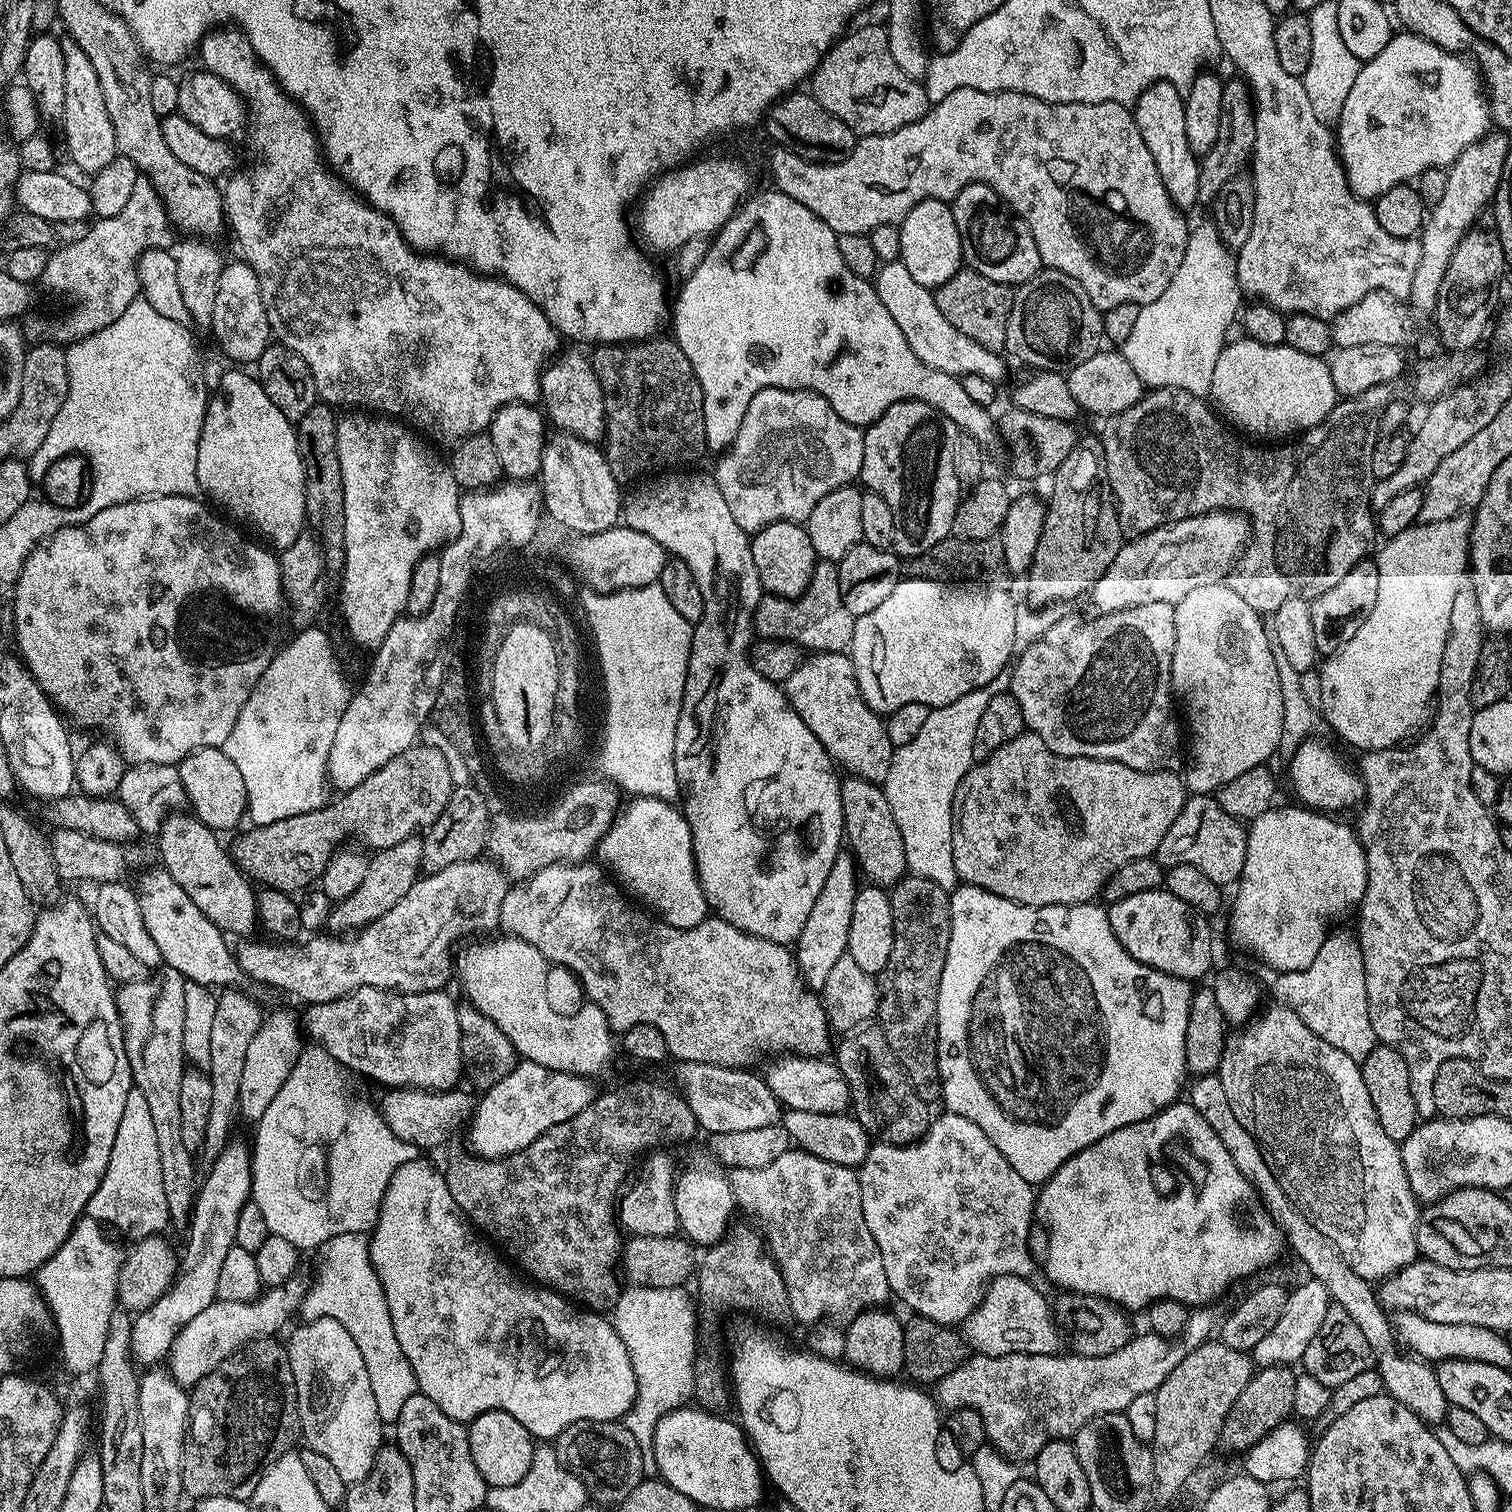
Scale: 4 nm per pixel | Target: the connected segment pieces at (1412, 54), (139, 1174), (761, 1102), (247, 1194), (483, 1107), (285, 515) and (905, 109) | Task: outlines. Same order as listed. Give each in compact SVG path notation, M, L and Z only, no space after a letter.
M1400 30L1393 35L1390 42L1386 42L1386 50L1382 50L1382 54L1378 54L1374 58L1361 63L1358 78L1354 78L1354 86L1350 86L1350 94L1346 94L1346 106L1342 106L1342 114L1338 123L1335 125L1334 139L1340 162L1344 166L1344 173L1348 179L1348 189L1356 196L1359 196L1361 200L1372 202L1375 201L1377 196L1386 194L1386 190L1390 190L1394 186L1415 181L1426 170L1451 166L1467 147L1470 147L1471 144L1478 143L1489 132L1490 105L1479 71L1463 55L1455 52L1447 52L1426 38L1416 36L1413 32L1407 30Z
M136 1087L126 1094L122 1122L118 1122L118 1134L114 1134L114 1150L110 1150L110 1166L106 1166L102 1182L98 1182L98 1190L94 1190L94 1198L90 1198L86 1214L101 1226L117 1228L122 1235L132 1236L133 1241L163 1233L163 1228L169 1227L154 1122L150 1119L150 1106L146 1106L146 1098L142 1098Z
M679 1061L675 1065L676 1084L681 1096L690 1106L692 1119L709 1134L730 1134L732 1131L760 1130L781 1123L780 1099L770 1090L767 1079L748 1072L747 1067L727 1068L721 1064Z
M229 1142L218 1158L207 1169L208 1177L203 1177L196 1193L196 1202L192 1205L190 1223L187 1225L188 1245L178 1260L178 1271L176 1281L172 1283L166 1294L158 1298L154 1306L147 1308L145 1312L135 1313L132 1322L132 1355L135 1363L140 1366L156 1366L167 1357L172 1350L172 1343L178 1338L180 1331L186 1326L186 1322L191 1322L206 1306L210 1306L216 1301L216 1290L218 1288L218 1273L222 1270L222 1261L226 1254L236 1242L236 1231L238 1230L238 1213L242 1211L242 1206L250 1203L252 1194L252 1153L249 1145L235 1144Z
M521 1059L502 1082L494 1082L479 1097L470 1117L468 1144L477 1157L486 1160L511 1158L516 1151L530 1146L546 1130L574 1118L591 1104L594 1091L587 1079L574 1073L547 1069L538 1062Z
M244 370L232 371L236 372L221 374L216 389L211 389L208 408L204 412L204 425L198 442L200 492L208 495L209 501L217 500L229 512L227 515L233 521L241 520L236 522L241 525L249 524L258 535L269 540L267 543L273 549L282 550L290 546L294 538L301 536L306 528L304 471L296 441L296 430L293 421L288 420L286 414L282 414L282 410L278 410L278 406L270 402L270 398L266 398L266 390L262 390L255 375L248 373L247 376L244 373L247 371Z
M883 23L868 24L857 32L840 37L820 60L810 77L810 95L834 118L846 122L857 137L881 136L910 122L918 122L928 112L927 87L919 79L908 76L890 54L888 30Z

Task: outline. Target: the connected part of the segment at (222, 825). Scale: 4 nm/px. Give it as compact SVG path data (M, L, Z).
M223 747L200 748L180 761L178 767L187 803L194 815L206 826L224 834L227 828L232 828L240 819L245 819L248 807L246 782L242 782L238 766L234 766L234 762L226 758Z

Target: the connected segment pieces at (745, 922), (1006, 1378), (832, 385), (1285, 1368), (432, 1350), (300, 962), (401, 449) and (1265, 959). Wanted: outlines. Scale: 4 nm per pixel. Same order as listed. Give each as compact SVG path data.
M672 470L667 474L657 475L649 484L644 484L632 497L625 499L622 504L622 520L627 527L634 529L641 536L654 538L658 546L662 546L669 557L686 562L690 566L690 574L694 574L694 582L698 582L698 590L702 590L704 599L704 613L702 618L693 627L690 658L688 659L688 673L686 686L682 698L682 710L677 722L677 737L674 739L674 770L680 783L682 797L682 811L686 822L690 826L692 835L692 849L696 859L696 873L708 900L709 909L720 919L730 922L738 930L751 936L766 938L770 942L778 942L789 946L795 945L814 902L822 894L830 868L834 865L836 856L842 852L844 840L844 819L842 818L842 800L840 798L840 783L834 761L828 756L827 750L822 746L811 732L810 727L793 710L791 702L785 696L784 689L779 683L768 681L758 674L749 660L749 649L754 643L754 625L752 615L762 595L758 570L754 566L754 554L749 533L734 522L734 514L730 514L730 506L726 506L726 498L722 498L722 490L711 475L703 476L700 472L692 470Z
M1196 1306L1188 1313L1188 1321L1184 1327L1182 1338L1169 1338L1167 1336L1159 1336L1153 1332L1144 1330L1142 1334L1133 1335L1132 1341L1129 1342L1122 1350L1114 1350L1114 1354L1102 1354L1102 1358L1090 1358L1089 1356L1077 1356L1075 1354L1057 1354L1047 1356L1046 1354L1026 1354L1022 1350L1016 1351L1014 1354L1006 1354L1005 1356L982 1356L979 1354L969 1355L962 1366L958 1366L958 1370L950 1370L950 1374L946 1374L946 1378L942 1378L939 1384L934 1388L934 1399L941 1409L953 1410L955 1408L973 1408L981 1415L982 1425L985 1427L987 1443L993 1448L1007 1456L1010 1460L1017 1462L1035 1461L1036 1455L1042 1450L1042 1446L1046 1446L1046 1442L1051 1440L1066 1440L1075 1437L1078 1430L1082 1430L1082 1426L1086 1426L1086 1422L1090 1422L1090 1418L1094 1418L1098 1414L1110 1414L1111 1412L1125 1413L1130 1402L1141 1394L1156 1393L1158 1386L1162 1386L1162 1382L1166 1382L1166 1374L1170 1374L1170 1370L1174 1370L1174 1366L1178 1366L1178 1362L1182 1362L1182 1358L1186 1358L1188 1352L1193 1352L1198 1346L1208 1343L1210 1337L1217 1331L1218 1316L1212 1313L1213 1309L1208 1306Z
M769 190L769 192L760 192L749 195L738 207L732 217L721 226L716 232L714 239L709 246L709 252L702 264L698 266L694 274L689 276L688 280L679 285L680 297L670 312L670 325L676 333L674 339L676 345L690 358L690 366L694 366L694 374L702 386L704 395L704 429L706 430L706 448L709 453L723 453L729 445L732 444L733 437L737 434L737 428L742 424L742 418L746 416L746 406L764 388L803 388L809 392L817 392L830 406L834 406L834 414L846 422L857 426L867 426L875 422L890 406L894 406L903 400L921 400L930 406L934 406L950 422L954 422L961 433L972 436L979 444L987 445L987 440L994 436L994 416L987 408L983 408L978 402L973 402L966 390L962 390L962 382L959 376L951 376L943 373L942 370L928 368L919 360L918 355L914 354L902 331L898 328L892 315L882 304L876 293L875 283L871 279L860 279L850 270L838 248L837 234L822 222L802 202L794 202L786 194Z
M1287 1364L1260 1368L1253 1371L1252 1381L1238 1394L1238 1402L1230 1406L1230 1414L1226 1414L1226 1422L1222 1422L1219 1447L1228 1452L1244 1454L1264 1435L1270 1434L1279 1424L1293 1415L1294 1386L1297 1373Z
M417 1158L398 1166L398 1170L390 1178L384 1201L380 1204L380 1216L376 1226L370 1233L368 1253L372 1265L382 1282L386 1294L386 1304L390 1306L390 1318L394 1322L394 1334L398 1338L398 1346L402 1346L402 1354L406 1354L406 1362L410 1362L410 1370L414 1370L414 1378L419 1392L430 1402L435 1402L442 1414L450 1414L450 1418L461 1422L471 1422L478 1414L490 1410L502 1410L518 1418L522 1426L537 1441L555 1441L566 1426L579 1420L615 1420L627 1417L628 1411L636 1401L636 1379L634 1366L630 1362L630 1354L626 1354L626 1342L618 1338L616 1325L596 1310L581 1310L575 1303L569 1302L559 1292L551 1288L537 1286L535 1283L523 1284L482 1241L477 1229L473 1227L467 1216L461 1212L458 1202L454 1202L454 1194L450 1194L444 1172L431 1168L423 1158Z
M477 858L474 860L466 860L454 862L453 865L446 866L445 869L437 872L427 873L423 878L416 881L406 895L400 898L394 907L388 913L382 914L375 921L365 925L359 929L355 934L349 935L347 938L341 938L336 934L316 934L311 937L309 944L300 944L301 942L268 942L272 944L263 944L257 938L240 938L235 941L234 955L241 973L248 975L254 980L261 980L264 984L269 984L272 988L281 988L284 992L293 992L298 999L301 1000L304 1006L309 1004L325 1004L326 1002L334 1002L338 998L342 998L346 994L350 994L359 988L387 988L398 992L439 992L445 987L444 983L454 976L454 949L457 947L456 939L459 936L468 936L471 932L480 932L476 934L484 934L487 928L492 928L500 920L500 914L505 911L502 904L502 898L506 898L508 889L510 887L510 877L504 871L501 865L493 862L488 858Z
M341 415L336 421L338 462L342 466L344 487L344 581L340 584L340 612L349 638L360 648L375 650L386 638L390 626L407 609L416 563L458 534L462 489L454 482L451 467L445 461L443 464L415 431L392 418L360 415L364 416Z
M1274 806L1270 810L1266 810L1258 818L1254 818L1247 825L1248 845L1246 846L1246 862L1238 881L1238 887L1235 889L1237 892L1236 901L1232 904L1232 917L1228 920L1228 932L1232 935L1233 942L1242 951L1253 952L1262 963L1276 968L1275 971L1277 973L1306 970L1306 966L1310 966L1310 962L1314 962L1314 957L1318 955L1318 950L1322 950L1322 942L1328 937L1330 926L1332 926L1328 924L1334 923L1347 908L1355 909L1359 905L1360 899L1364 897L1366 882L1368 881L1366 854L1364 853L1364 848L1360 845L1360 837L1356 835L1355 831L1349 825L1347 828L1346 825L1339 824L1336 821L1339 819L1333 818L1331 815L1319 810L1303 806L1295 807L1280 808L1280 806Z

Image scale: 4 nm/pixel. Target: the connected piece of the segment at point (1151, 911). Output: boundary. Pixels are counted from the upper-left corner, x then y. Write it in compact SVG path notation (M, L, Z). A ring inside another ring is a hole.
M1163 887L1130 894L1130 898L1108 904L1106 911L1118 942L1138 962L1189 982L1200 982L1196 980L1213 971L1211 923Z

